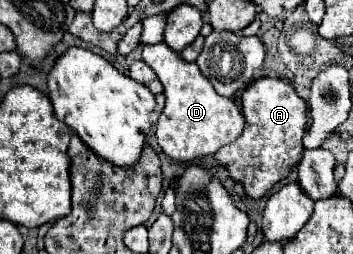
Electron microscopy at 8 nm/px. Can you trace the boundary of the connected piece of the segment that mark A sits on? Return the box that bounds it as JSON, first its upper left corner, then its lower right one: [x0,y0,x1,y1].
[214,76,308,200]

